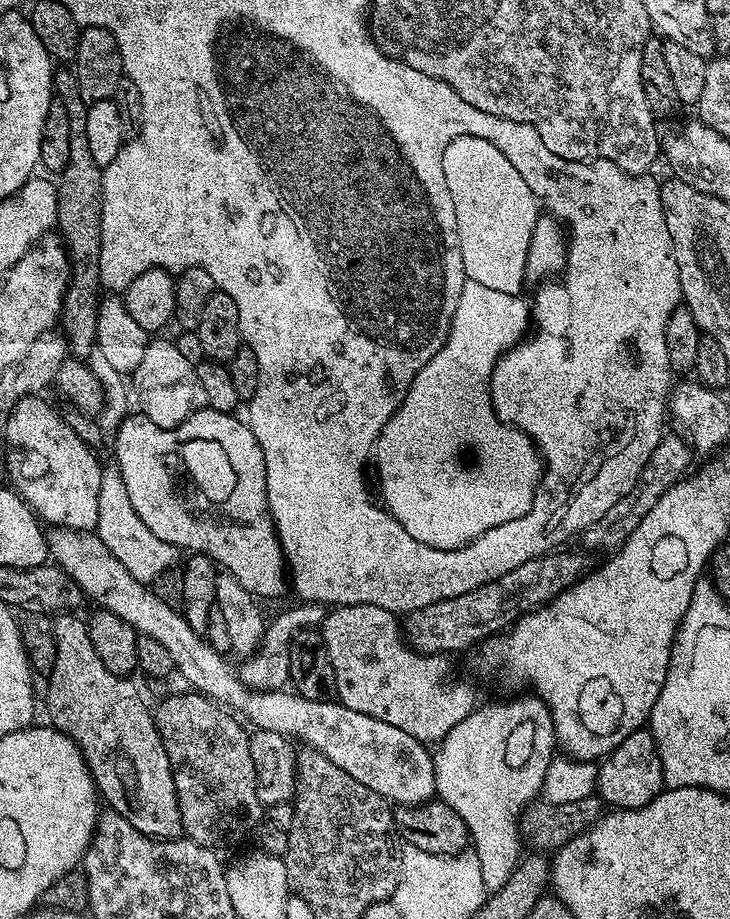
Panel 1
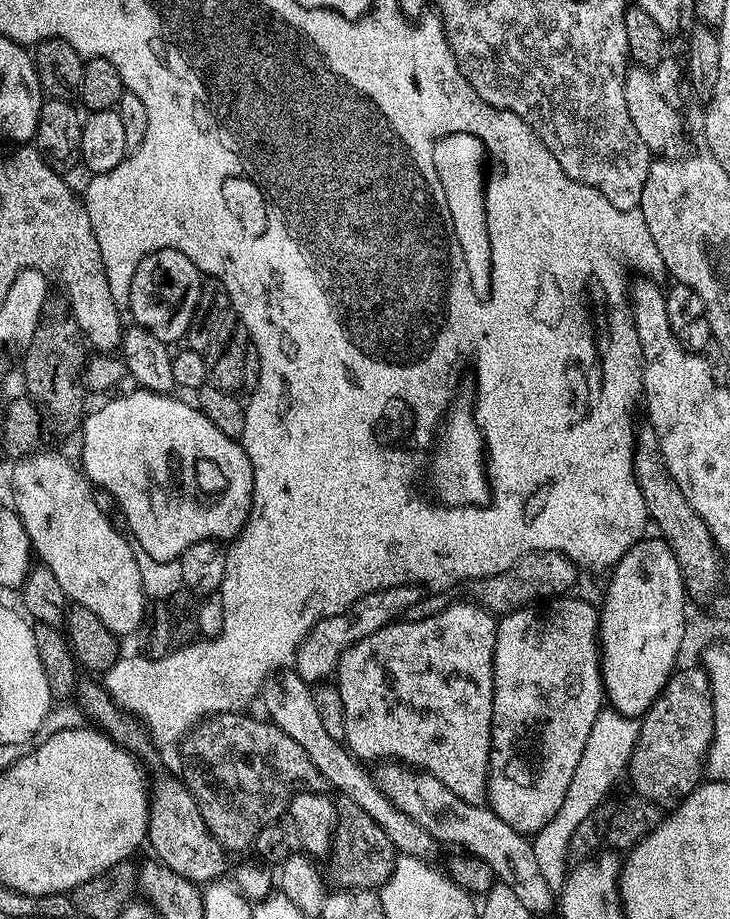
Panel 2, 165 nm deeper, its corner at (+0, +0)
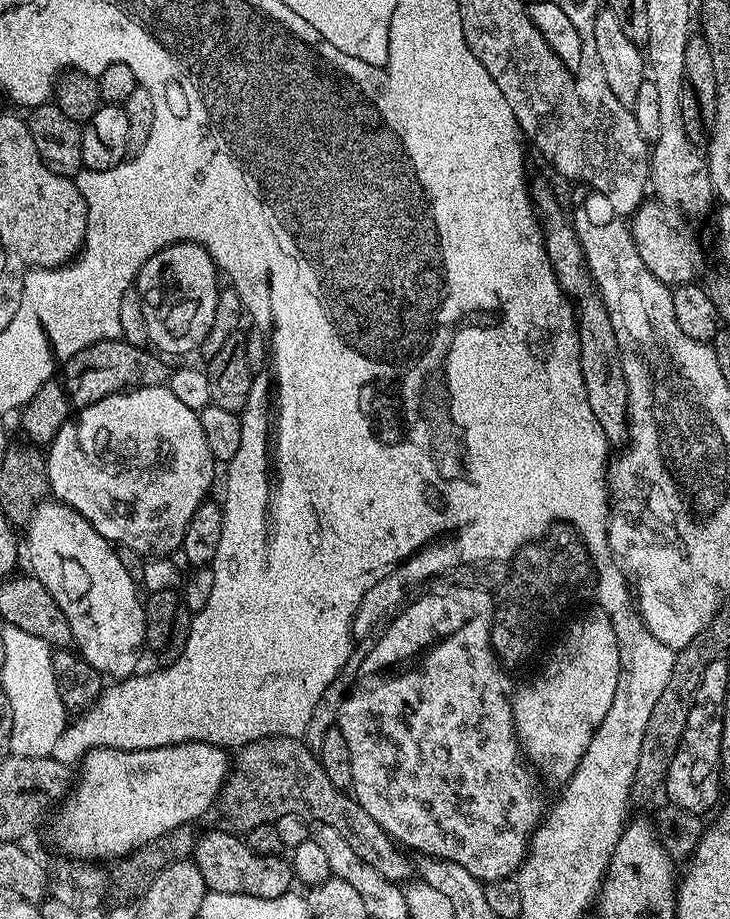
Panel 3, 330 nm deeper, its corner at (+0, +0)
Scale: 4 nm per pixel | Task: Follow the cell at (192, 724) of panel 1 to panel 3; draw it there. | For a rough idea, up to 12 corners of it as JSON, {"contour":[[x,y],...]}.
{"contour":[[303,739],[235,753],[218,809],[247,834],[325,824],[384,880],[414,864]]}

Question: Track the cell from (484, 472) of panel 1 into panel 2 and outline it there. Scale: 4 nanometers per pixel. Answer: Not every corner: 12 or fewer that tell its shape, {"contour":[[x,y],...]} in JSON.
{"contour":[[453,403],[430,468],[445,505],[490,500],[484,438]]}

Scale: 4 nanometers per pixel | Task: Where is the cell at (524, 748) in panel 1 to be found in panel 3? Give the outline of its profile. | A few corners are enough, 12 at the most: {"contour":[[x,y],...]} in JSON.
{"contour":[[599,606],[515,689],[523,755],[567,784],[602,726],[620,655]]}

